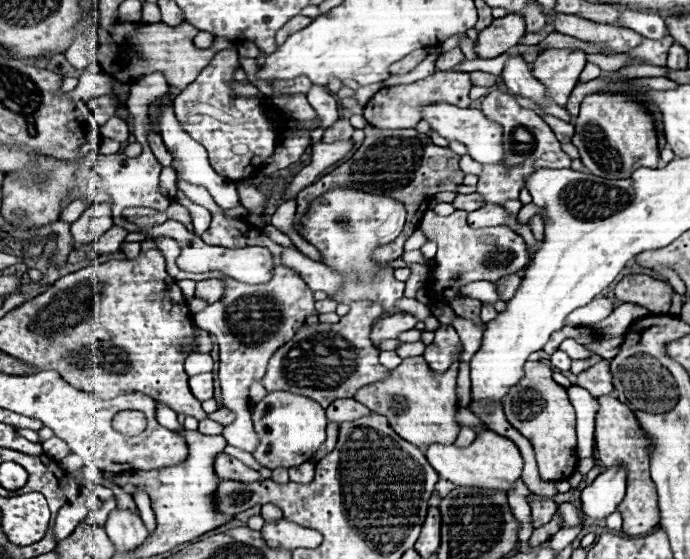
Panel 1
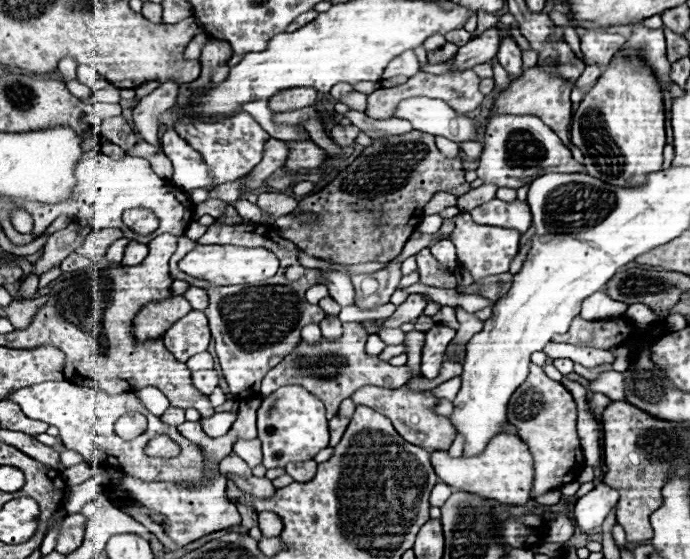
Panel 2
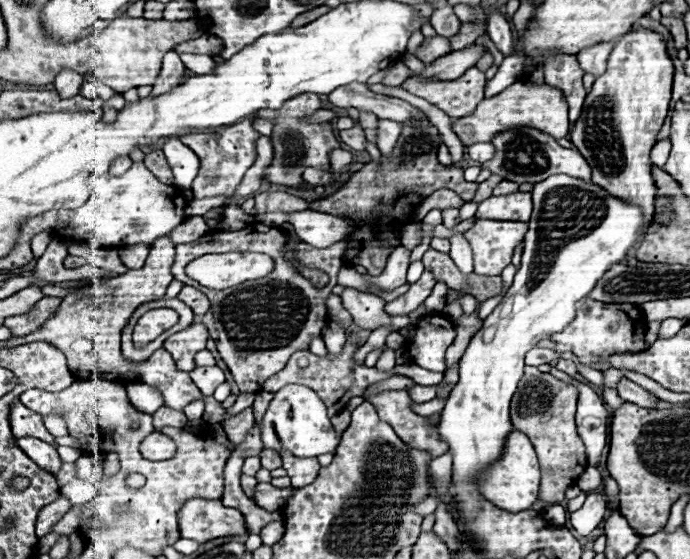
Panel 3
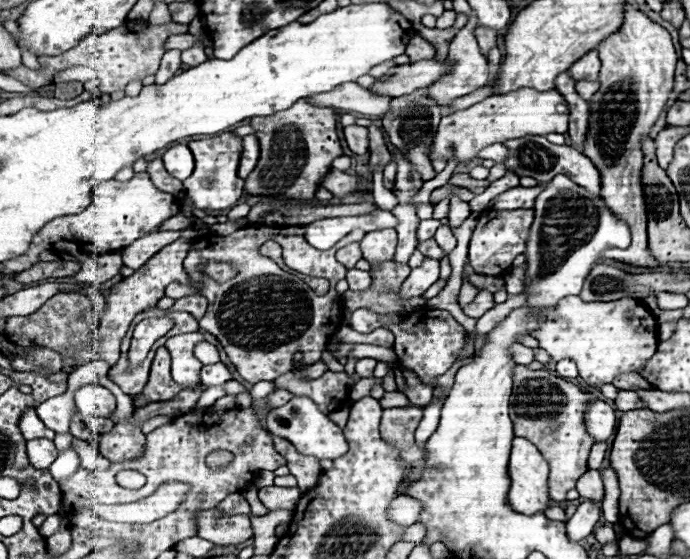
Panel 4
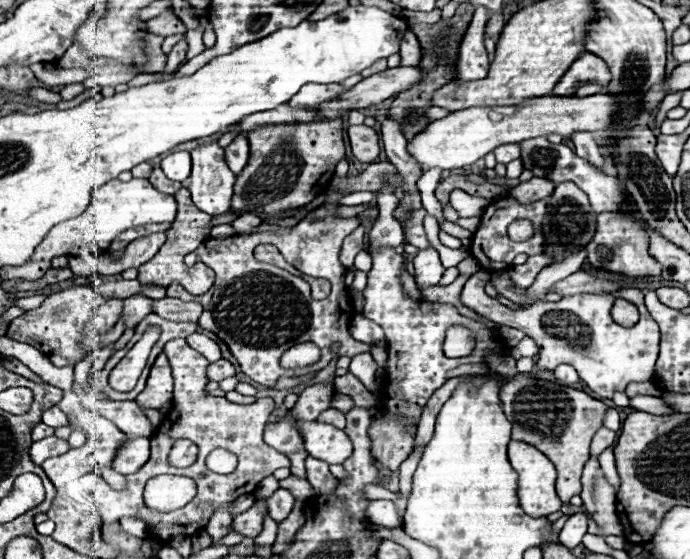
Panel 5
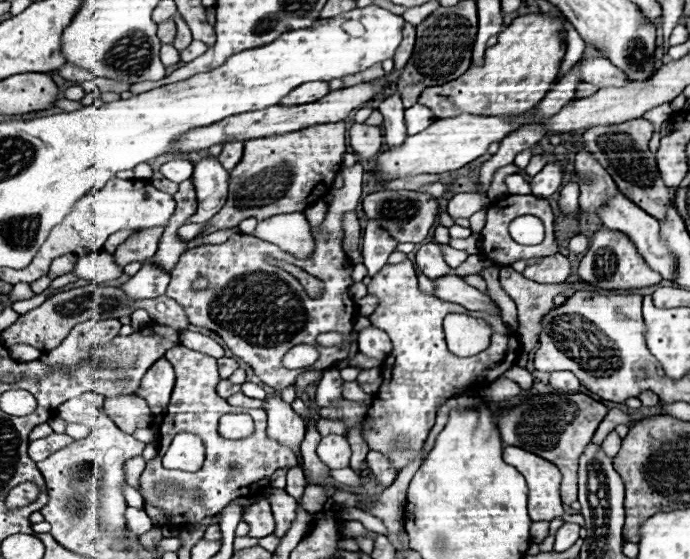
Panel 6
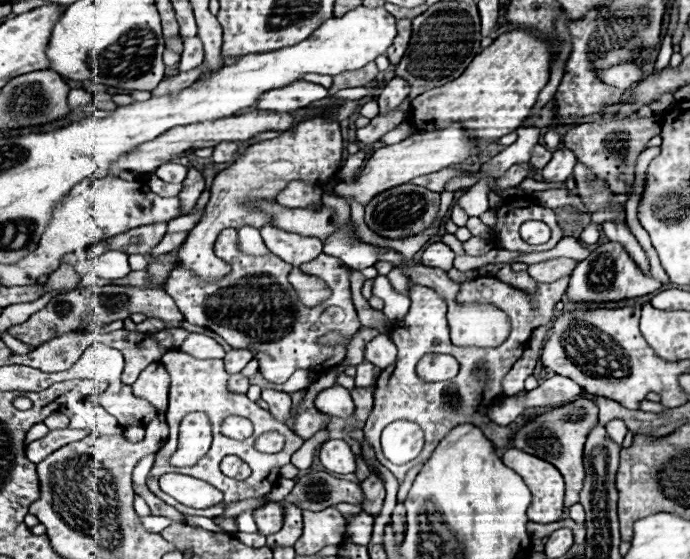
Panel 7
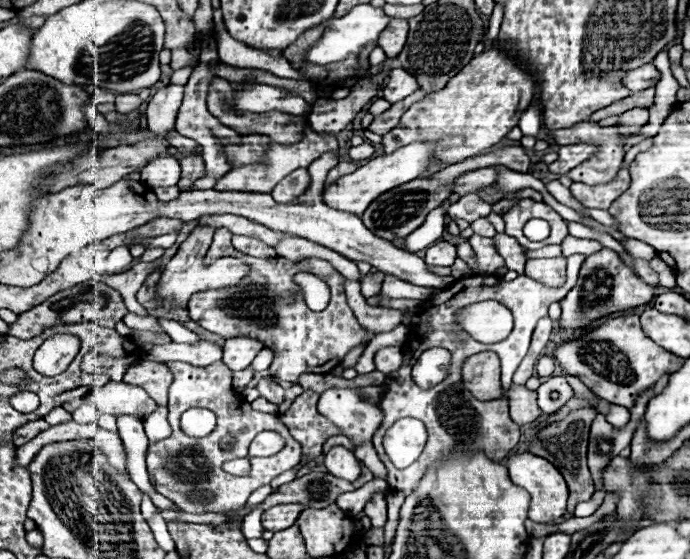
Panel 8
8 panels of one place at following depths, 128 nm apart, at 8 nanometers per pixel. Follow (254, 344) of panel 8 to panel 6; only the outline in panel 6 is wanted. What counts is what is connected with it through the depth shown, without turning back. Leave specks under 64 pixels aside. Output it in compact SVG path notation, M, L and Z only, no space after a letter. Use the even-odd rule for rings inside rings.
M220 358L218 360L218 376L220 376L220 380L226 380L234 370L238 368L238 362L234 360L234 358Z

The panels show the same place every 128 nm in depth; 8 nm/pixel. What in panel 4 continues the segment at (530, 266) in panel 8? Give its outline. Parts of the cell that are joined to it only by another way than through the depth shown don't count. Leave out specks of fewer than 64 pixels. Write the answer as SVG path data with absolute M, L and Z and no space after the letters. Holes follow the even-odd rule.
M526 264L524 266L518 266L518 268L510 268L508 276L506 276L506 290L508 294L520 294L524 282L522 282L522 276L526 272Z

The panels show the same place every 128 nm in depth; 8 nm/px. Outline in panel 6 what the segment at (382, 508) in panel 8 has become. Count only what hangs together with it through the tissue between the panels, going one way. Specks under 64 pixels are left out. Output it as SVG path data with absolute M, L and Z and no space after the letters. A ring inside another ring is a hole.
M370 450L366 464L382 488L386 488L388 484L392 484L396 480L398 470L394 468L394 464L390 462L390 458L386 454L378 454L376 450Z

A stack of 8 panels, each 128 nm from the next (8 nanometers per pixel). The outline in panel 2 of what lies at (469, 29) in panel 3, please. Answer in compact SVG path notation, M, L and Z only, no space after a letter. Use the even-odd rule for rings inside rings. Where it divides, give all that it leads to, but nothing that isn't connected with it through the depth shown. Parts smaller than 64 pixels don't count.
M478 12L478 28L474 32L474 36L480 36L484 30L496 26L496 16L490 12Z

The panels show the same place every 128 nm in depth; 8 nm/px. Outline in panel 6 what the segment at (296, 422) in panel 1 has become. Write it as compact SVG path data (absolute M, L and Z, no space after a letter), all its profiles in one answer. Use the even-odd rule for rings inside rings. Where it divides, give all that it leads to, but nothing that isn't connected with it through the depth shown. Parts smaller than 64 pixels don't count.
M328 434L320 440L320 444L316 446L316 454L320 456L320 460L330 468L348 468L350 464L350 444L346 440L346 436L338 436L338 434Z

